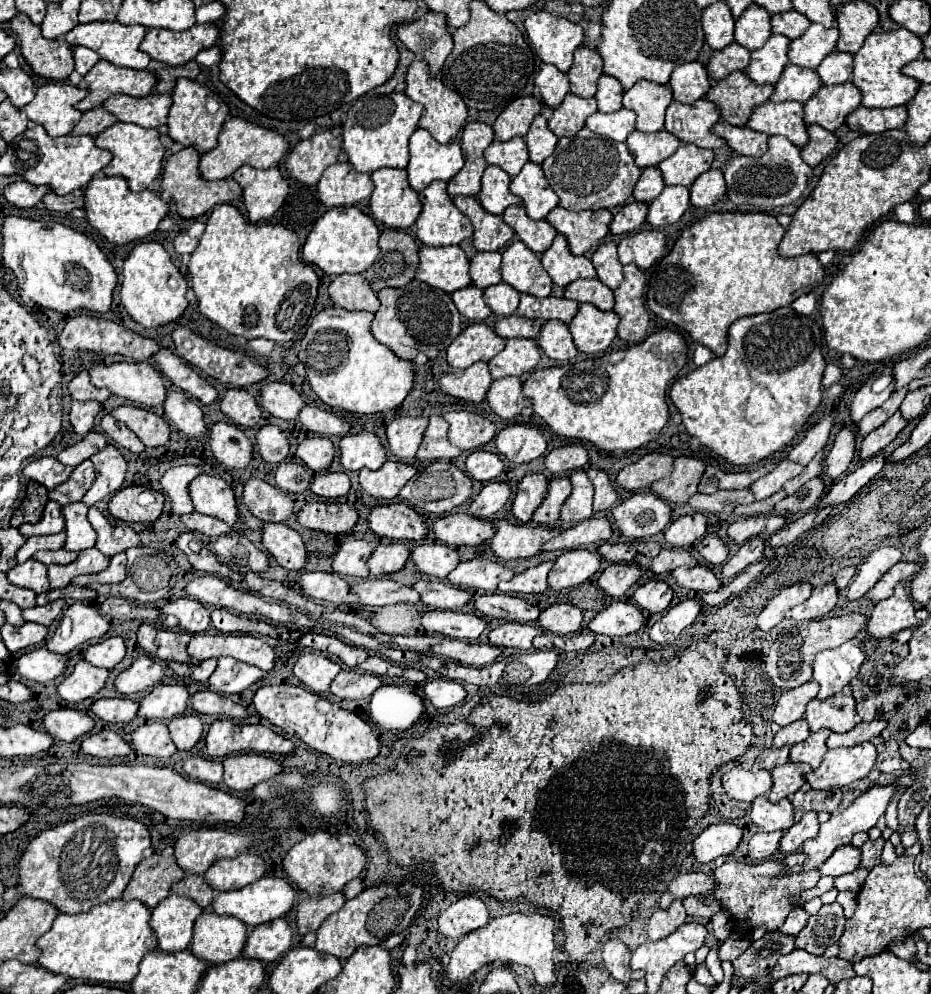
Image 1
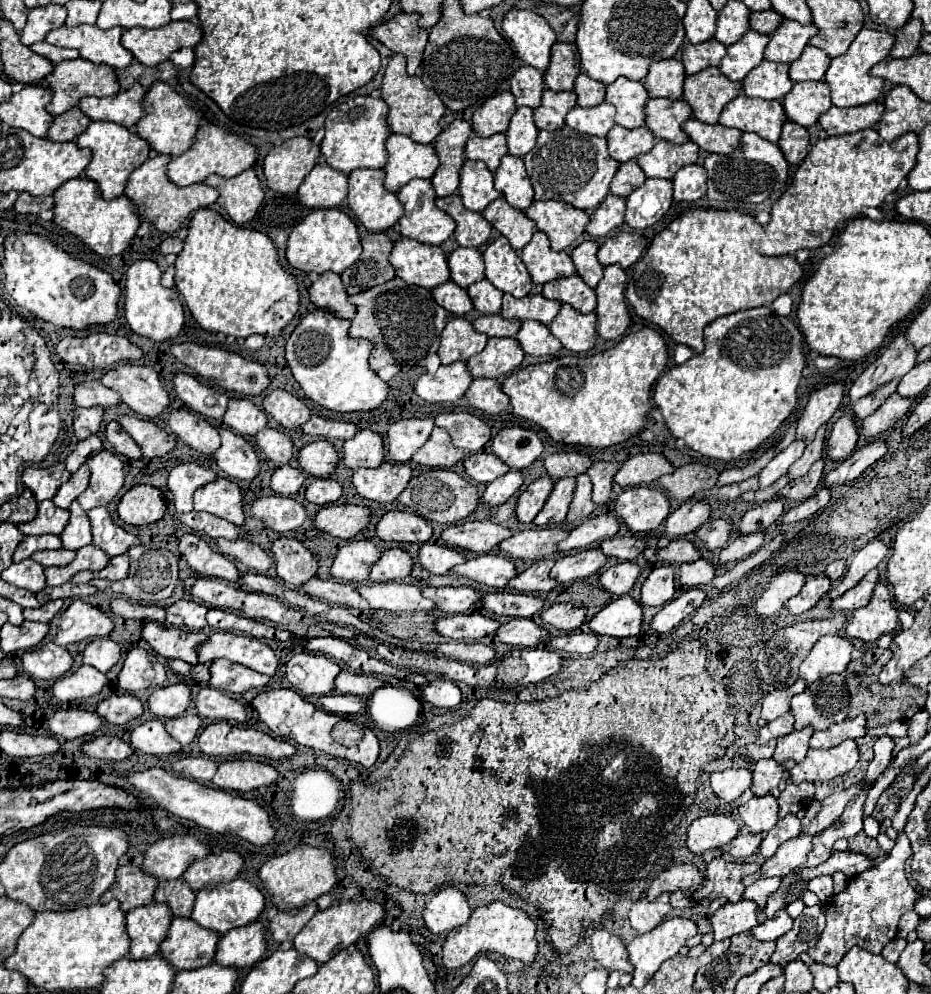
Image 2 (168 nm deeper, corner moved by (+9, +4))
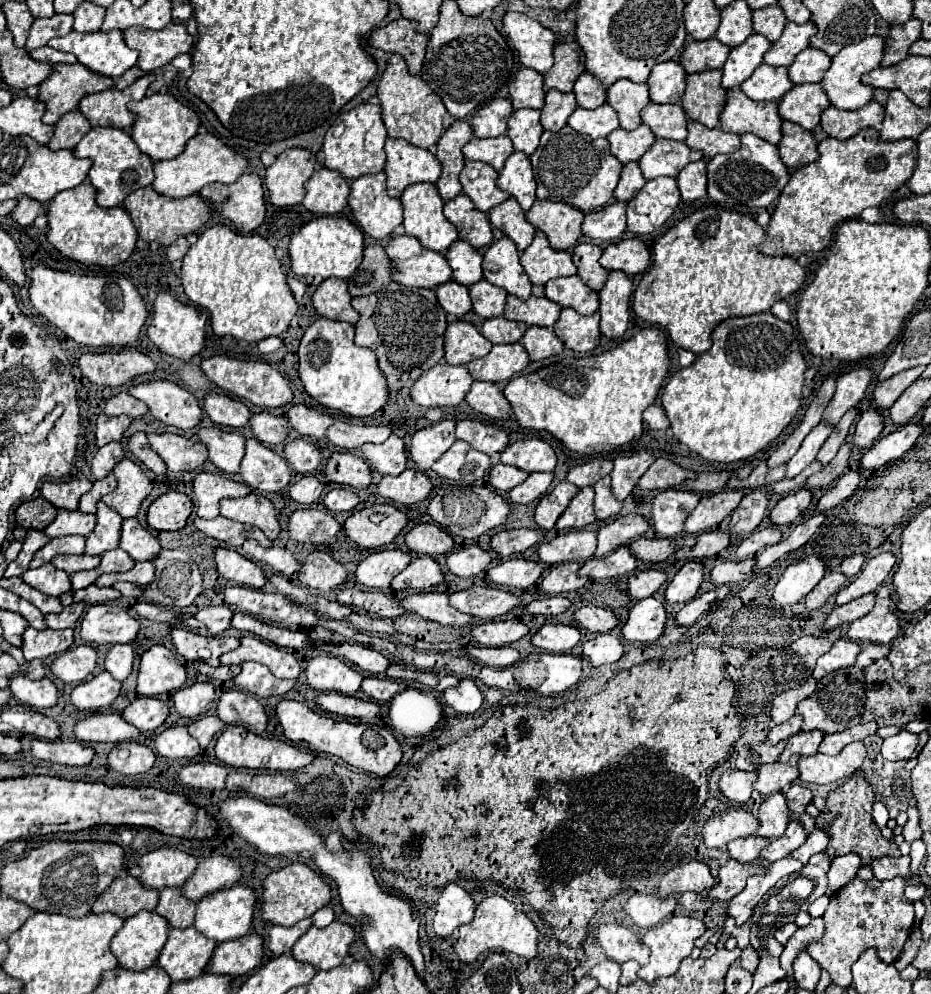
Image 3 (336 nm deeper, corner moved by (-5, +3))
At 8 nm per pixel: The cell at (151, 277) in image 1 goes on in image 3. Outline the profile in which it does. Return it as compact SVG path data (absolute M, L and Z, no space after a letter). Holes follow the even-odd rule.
M159 290L153 302L153 320L147 328L147 336L161 352L181 360L189 360L191 356L199 354L205 346L205 322L207 322L207 312L193 310L193 306L181 304L171 296L169 290Z

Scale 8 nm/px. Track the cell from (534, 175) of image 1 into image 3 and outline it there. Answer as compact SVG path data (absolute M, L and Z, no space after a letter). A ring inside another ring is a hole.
M513 152L507 158L505 168L499 172L497 186L501 190L509 192L519 202L519 206L527 212L533 206L533 202L537 200L537 196L535 196L537 184L535 184L529 156L523 152Z

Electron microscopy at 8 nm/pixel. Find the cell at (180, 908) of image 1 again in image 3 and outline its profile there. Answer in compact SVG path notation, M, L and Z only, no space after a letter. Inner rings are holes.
M139 912L127 918L123 930L113 938L111 950L119 966L127 970L145 970L153 966L165 946L169 924L157 912Z

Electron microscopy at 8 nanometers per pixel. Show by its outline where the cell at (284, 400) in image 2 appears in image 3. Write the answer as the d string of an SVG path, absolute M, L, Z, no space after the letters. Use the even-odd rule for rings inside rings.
M291 404L287 410L287 420L301 436L309 436L315 440L323 438L325 430L333 424L331 416L305 404Z

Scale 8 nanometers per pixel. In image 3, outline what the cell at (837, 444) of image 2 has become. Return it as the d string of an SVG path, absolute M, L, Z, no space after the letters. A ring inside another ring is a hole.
M875 410L861 412L859 422L855 424L855 434L853 434L853 446L857 448L871 448L873 442L879 438L883 430L883 416Z

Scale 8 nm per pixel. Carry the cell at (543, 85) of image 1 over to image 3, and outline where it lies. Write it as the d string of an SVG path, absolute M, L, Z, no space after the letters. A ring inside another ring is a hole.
M519 68L519 72L509 84L509 94L517 110L519 108L543 108L545 86L543 86L541 72L535 72L531 68Z

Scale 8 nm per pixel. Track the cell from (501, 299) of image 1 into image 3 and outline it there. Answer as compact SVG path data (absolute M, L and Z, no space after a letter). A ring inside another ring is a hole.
M479 280L477 284L469 286L469 294L473 300L473 312L481 318L503 316L507 302L507 292L503 292L503 288L489 284L487 280Z

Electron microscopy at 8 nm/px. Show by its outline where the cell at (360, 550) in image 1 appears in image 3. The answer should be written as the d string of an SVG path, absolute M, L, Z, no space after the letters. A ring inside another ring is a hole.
M375 550L365 560L359 562L355 580L357 584L369 586L369 588L387 590L393 576L397 576L409 562L411 562L411 556L401 550Z

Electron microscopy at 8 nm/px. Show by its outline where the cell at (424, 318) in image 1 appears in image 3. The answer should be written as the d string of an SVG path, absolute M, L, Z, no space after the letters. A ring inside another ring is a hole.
M391 282L381 292L353 298L353 308L361 314L355 324L355 344L371 348L377 354L379 368L385 376L411 372L413 368L431 370L443 360L443 342L449 322L447 312L439 306L433 290L407 288Z

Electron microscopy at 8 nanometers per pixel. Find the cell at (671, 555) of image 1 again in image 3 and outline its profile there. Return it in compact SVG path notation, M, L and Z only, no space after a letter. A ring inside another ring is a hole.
M723 530L715 532L703 532L697 536L695 546L689 552L691 560L705 560L705 558L715 558L723 548L729 546L729 534Z

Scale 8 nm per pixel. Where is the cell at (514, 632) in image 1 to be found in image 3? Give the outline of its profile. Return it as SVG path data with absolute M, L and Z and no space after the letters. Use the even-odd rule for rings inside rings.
M545 624L535 634L531 634L531 642L537 648L547 652L569 652L581 638L581 632L575 626L565 624Z

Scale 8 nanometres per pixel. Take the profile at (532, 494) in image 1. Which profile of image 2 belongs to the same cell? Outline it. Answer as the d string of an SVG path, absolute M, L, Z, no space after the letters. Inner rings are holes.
M541 477L541 479L533 481L517 499L517 507L515 507L517 519L521 523L531 523L535 519L535 515L541 511L541 507L545 505L551 491L553 491L551 477Z

